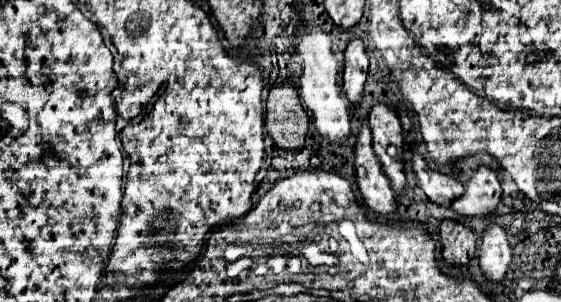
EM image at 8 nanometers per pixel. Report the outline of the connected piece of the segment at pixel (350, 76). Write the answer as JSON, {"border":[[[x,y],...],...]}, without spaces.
{"border":[[[352,39],[344,51],[344,91],[352,105],[360,103],[362,87],[366,83],[368,57],[362,39]]]}

